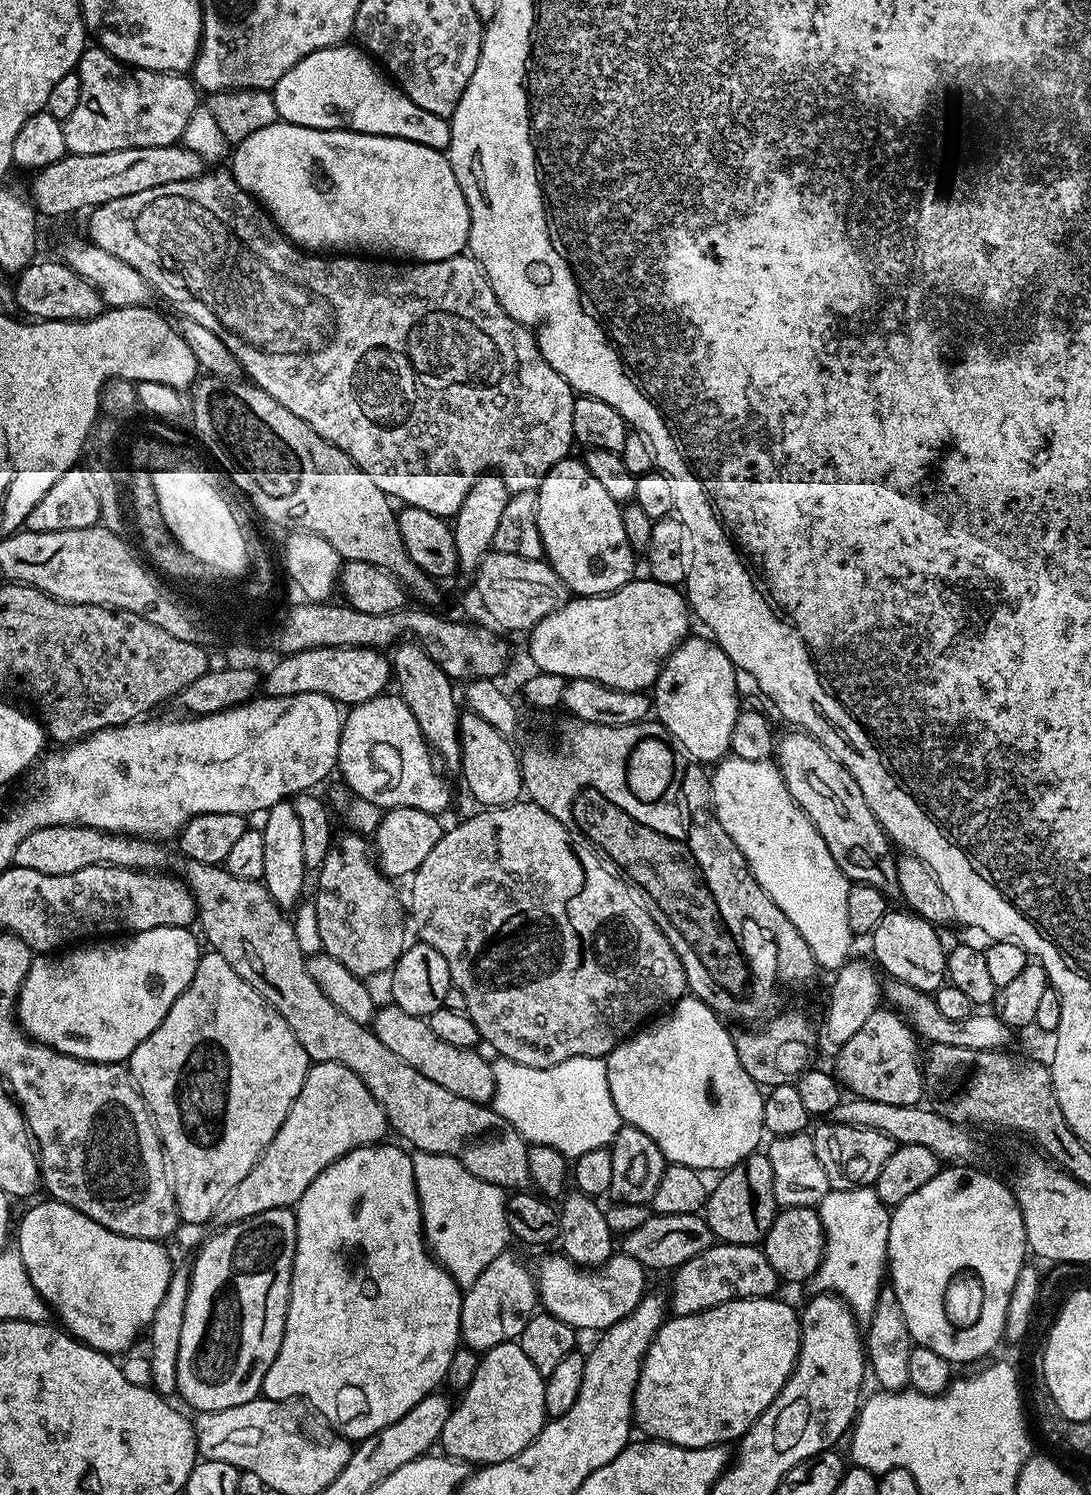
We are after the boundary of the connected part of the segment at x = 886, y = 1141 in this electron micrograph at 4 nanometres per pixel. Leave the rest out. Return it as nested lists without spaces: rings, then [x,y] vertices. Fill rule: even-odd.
[[[824,1122],[817,1132],[811,1133],[811,1138],[818,1162],[822,1162],[822,1170],[826,1170],[828,1186],[832,1190],[854,1190],[875,1185],[894,1147],[894,1141],[884,1132],[831,1122]]]

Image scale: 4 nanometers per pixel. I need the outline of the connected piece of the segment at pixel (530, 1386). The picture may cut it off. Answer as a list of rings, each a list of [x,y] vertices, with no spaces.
[[[519,1343],[499,1344],[493,1348],[487,1349],[480,1357],[480,1365],[474,1374],[474,1378],[470,1382],[470,1386],[464,1389],[459,1397],[458,1403],[453,1407],[450,1418],[446,1422],[446,1426],[442,1426],[442,1434],[438,1441],[439,1447],[443,1449],[447,1455],[453,1460],[463,1460],[469,1466],[483,1466],[486,1464],[497,1464],[498,1462],[506,1462],[506,1458],[514,1458],[518,1454],[522,1454],[522,1450],[526,1450],[526,1446],[530,1446],[530,1442],[534,1442],[534,1438],[544,1429],[546,1423],[546,1413],[544,1410],[544,1381],[545,1377],[541,1376],[538,1370],[534,1370],[534,1365],[530,1362],[530,1358],[526,1358],[526,1354],[522,1354]]]

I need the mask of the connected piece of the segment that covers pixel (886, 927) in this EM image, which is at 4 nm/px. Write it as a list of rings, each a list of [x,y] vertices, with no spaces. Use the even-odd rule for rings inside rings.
[[[890,910],[886,918],[878,922],[870,937],[873,952],[871,955],[875,963],[885,973],[888,971],[896,982],[909,984],[929,994],[935,993],[946,980],[946,944],[940,941],[940,936],[936,933],[939,931],[930,921],[911,910],[903,911]]]

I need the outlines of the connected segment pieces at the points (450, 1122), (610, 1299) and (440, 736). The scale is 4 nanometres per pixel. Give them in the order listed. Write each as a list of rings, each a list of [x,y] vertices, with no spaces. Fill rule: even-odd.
[[[188,860],[185,865],[182,876],[196,899],[198,925],[201,928],[199,931],[202,936],[204,931],[203,939],[212,943],[209,944],[211,951],[226,958],[226,962],[234,966],[234,974],[238,974],[238,978],[250,982],[250,986],[254,986],[254,990],[258,990],[258,994],[262,994],[262,998],[266,998],[266,1002],[270,1002],[270,1006],[274,1006],[274,1010],[286,1018],[290,1030],[294,1030],[298,1042],[302,1042],[302,1050],[306,1050],[309,1061],[317,1064],[334,1062],[354,1070],[370,1094],[374,1094],[378,1106],[382,1106],[389,1129],[393,1133],[397,1132],[405,1145],[413,1144],[411,1147],[415,1151],[452,1156],[460,1160],[462,1166],[470,1170],[470,1174],[505,1190],[520,1190],[529,1183],[530,1145],[522,1133],[514,1130],[510,1122],[506,1122],[506,1118],[498,1115],[495,1108],[488,1104],[475,1104],[466,1098],[458,1098],[458,1094],[446,1090],[446,1086],[438,1086],[438,1082],[430,1082],[426,1074],[418,1074],[410,1062],[398,1058],[394,1050],[389,1050],[369,1025],[354,1022],[354,1018],[342,1014],[342,1010],[338,1010],[338,1006],[334,1006],[334,1002],[330,1002],[330,998],[318,990],[318,982],[310,978],[306,951],[296,937],[296,928],[284,917],[287,916],[285,909],[276,905],[265,884],[258,880],[234,878],[227,867],[218,864]]]
[[[563,1254],[548,1256],[541,1262],[540,1269],[535,1269],[534,1275],[543,1311],[577,1330],[603,1330],[614,1326],[614,1322],[626,1318],[626,1314],[630,1314],[630,1310],[634,1310],[646,1295],[645,1268],[623,1254],[613,1254],[599,1268],[582,1268]]]
[[[401,642],[395,645],[390,660],[394,665],[395,687],[400,687],[397,688],[398,695],[404,699],[406,706],[410,706],[429,749],[435,753],[445,769],[459,769],[462,708],[461,705],[456,705],[456,696],[452,693],[453,680],[445,674],[442,666],[438,666],[438,662],[434,662],[434,658],[430,658],[430,654],[426,654],[426,650],[422,650],[422,646],[415,642]]]

